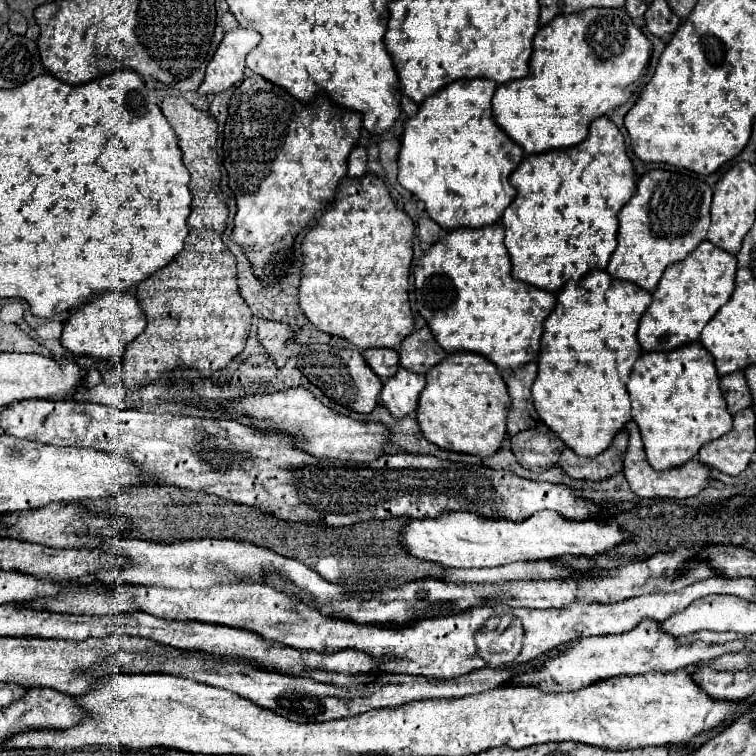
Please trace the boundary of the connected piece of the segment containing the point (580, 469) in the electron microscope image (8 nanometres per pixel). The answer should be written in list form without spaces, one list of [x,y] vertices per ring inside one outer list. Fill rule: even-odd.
[[[620,431],[612,445],[606,449],[606,453],[600,453],[596,457],[578,457],[572,449],[564,449],[560,455],[560,467],[568,477],[574,479],[590,479],[590,481],[602,481],[622,471],[624,463],[624,451],[628,447],[628,431]]]

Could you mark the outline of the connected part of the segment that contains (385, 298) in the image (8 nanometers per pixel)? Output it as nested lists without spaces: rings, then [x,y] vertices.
[[[376,175],[360,179],[346,179],[336,197],[334,209],[326,211],[316,227],[312,227],[302,243],[304,267],[300,285],[300,307],[314,327],[328,335],[342,337],[358,349],[386,347],[398,349],[402,341],[414,331],[414,313],[408,301],[408,277],[412,265],[412,219],[396,207],[384,181]]]

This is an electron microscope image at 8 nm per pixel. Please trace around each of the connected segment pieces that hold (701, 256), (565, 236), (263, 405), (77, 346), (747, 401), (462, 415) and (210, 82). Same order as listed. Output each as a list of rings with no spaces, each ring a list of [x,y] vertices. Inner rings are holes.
[[[702,241],[694,255],[688,255],[682,263],[670,265],[658,289],[652,293],[654,301],[646,309],[638,327],[638,341],[644,351],[672,351],[700,337],[704,325],[716,315],[716,311],[730,299],[734,291],[736,257],[718,249],[710,241]]]
[[[608,117],[594,119],[588,137],[576,147],[526,155],[510,181],[518,189],[518,195],[504,211],[502,225],[506,231],[504,243],[512,259],[514,279],[558,293],[570,279],[578,281],[588,271],[606,269],[608,259],[616,249],[618,211],[636,191],[634,167],[626,153],[624,137]]]
[[[286,389],[274,395],[252,395],[242,401],[234,401],[228,409],[252,417],[256,421],[266,421],[274,425],[274,431],[290,435],[302,449],[320,459],[348,459],[348,461],[372,461],[386,453],[388,429],[378,423],[360,423],[350,417],[338,415],[326,405],[322,405],[306,389]]]
[[[104,293],[94,301],[78,307],[70,319],[64,323],[64,331],[60,343],[74,355],[86,355],[100,361],[108,361],[112,357],[122,355],[124,347],[134,341],[146,327],[146,315],[134,297],[134,293]]]
[[[736,371],[732,375],[722,377],[720,389],[724,393],[724,399],[728,403],[728,411],[732,415],[736,415],[738,411],[742,411],[742,409],[746,409],[746,407],[752,405],[750,389],[746,385],[746,379],[744,379],[744,373],[742,371]]]
[[[450,353],[438,367],[426,373],[426,389],[418,403],[418,423],[422,435],[446,451],[478,457],[494,455],[506,437],[506,415],[510,395],[494,363],[478,353]]]
[[[234,29],[224,35],[214,59],[206,67],[206,77],[198,93],[222,93],[244,79],[244,59],[260,43],[260,35],[254,29]]]

